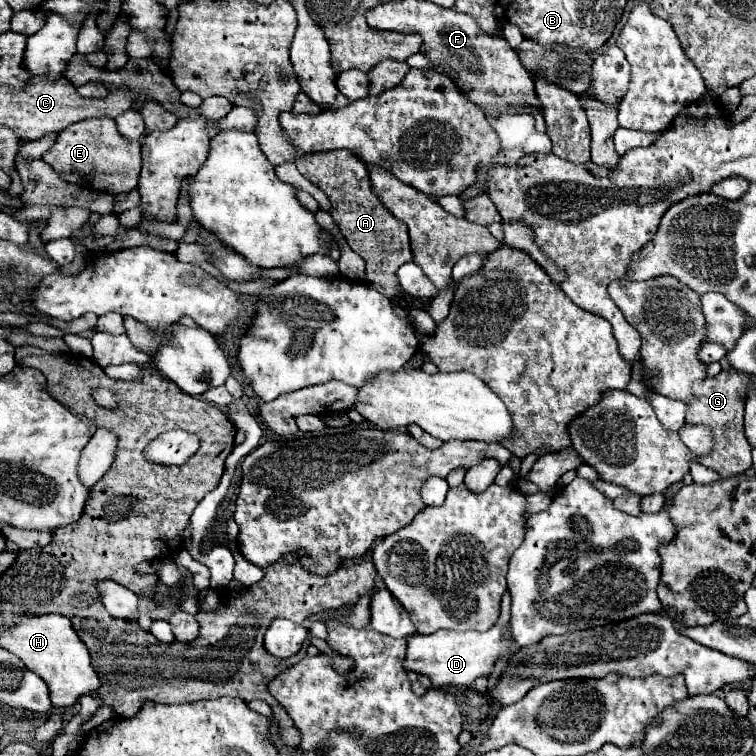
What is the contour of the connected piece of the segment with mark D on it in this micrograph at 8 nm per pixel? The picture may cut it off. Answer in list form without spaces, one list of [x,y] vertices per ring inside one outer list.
[[[503,594],[500,618],[488,632],[454,632],[454,630],[438,630],[428,636],[414,634],[408,638],[408,650],[404,668],[414,670],[418,674],[426,674],[434,686],[470,686],[478,678],[488,678],[494,664],[500,658],[512,658],[520,646],[514,644],[512,638],[506,636],[510,619],[511,596]]]

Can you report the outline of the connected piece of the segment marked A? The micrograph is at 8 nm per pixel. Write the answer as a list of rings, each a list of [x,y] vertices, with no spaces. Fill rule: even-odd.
[[[346,150],[314,152],[302,160],[302,176],[316,184],[330,198],[334,222],[338,224],[348,246],[366,262],[366,282],[384,296],[392,298],[400,288],[396,270],[412,260],[408,228],[378,200],[370,186],[366,164],[356,160],[356,156]]]

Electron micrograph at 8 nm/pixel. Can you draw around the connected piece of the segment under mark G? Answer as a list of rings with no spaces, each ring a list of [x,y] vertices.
[[[720,372],[714,378],[706,378],[702,382],[694,384],[694,400],[688,404],[686,422],[690,424],[708,424],[714,430],[714,450],[706,456],[700,456],[700,464],[706,468],[716,470],[720,476],[736,476],[740,472],[746,472],[752,466],[750,458],[750,444],[746,442],[744,428],[742,428],[742,416],[744,416],[744,396],[746,388],[750,386],[748,374],[736,374],[736,372]]]

